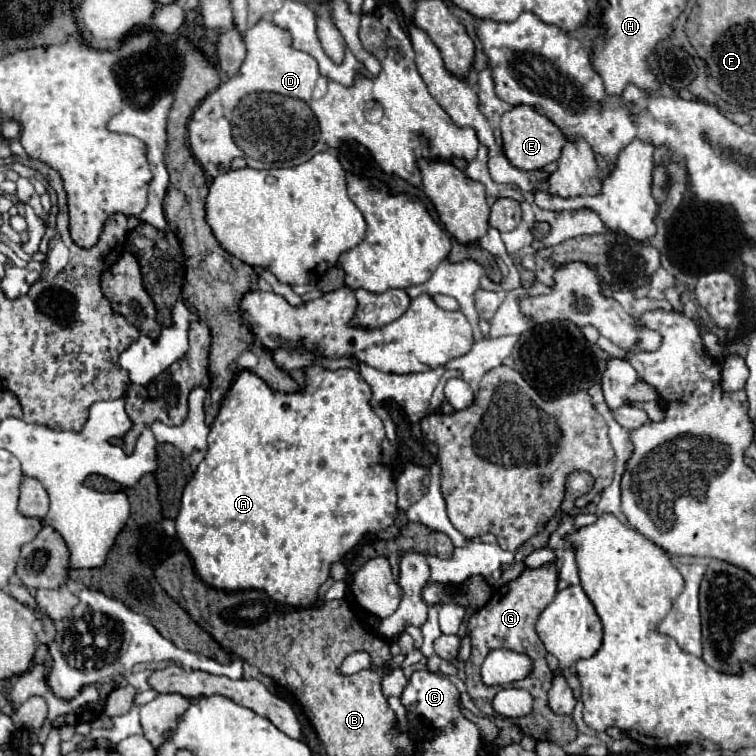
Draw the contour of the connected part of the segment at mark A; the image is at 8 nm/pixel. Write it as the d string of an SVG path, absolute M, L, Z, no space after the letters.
M319 364L303 368L305 380L299 392L295 394L281 394L271 390L257 374L243 370L233 380L229 392L225 394L221 402L221 410L211 424L209 432L209 450L203 458L203 462L197 466L195 474L187 482L183 490L183 506L179 508L175 526L177 526L177 538L183 544L183 548L193 558L193 566L201 580L217 590L265 590L275 602L291 608L307 608L315 604L319 586L329 578L331 564L341 562L347 552L351 552L365 534L377 534L379 530L385 530L394 523L397 511L397 491L391 472L391 460L396 452L387 438L385 428L379 416L373 412L369 400L371 400L371 388L367 382L363 382L361 374L357 370L327 370Z

